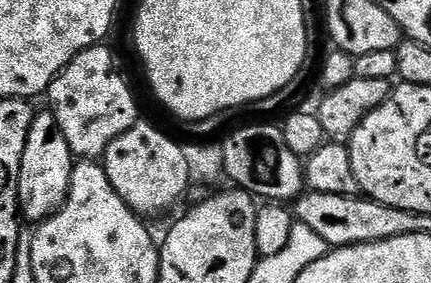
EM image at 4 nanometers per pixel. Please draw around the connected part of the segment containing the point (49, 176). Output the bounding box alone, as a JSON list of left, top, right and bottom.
[18,112,74,224]

